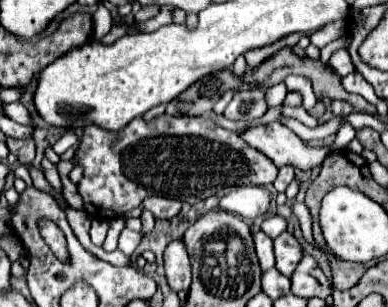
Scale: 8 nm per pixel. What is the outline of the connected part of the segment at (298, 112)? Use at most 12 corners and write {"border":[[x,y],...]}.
{"border":[[302,105],[284,107],[289,118],[297,119],[310,128],[318,125]]}

